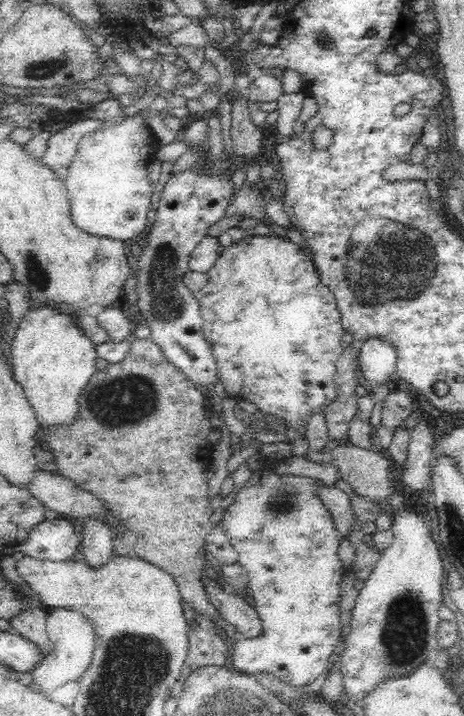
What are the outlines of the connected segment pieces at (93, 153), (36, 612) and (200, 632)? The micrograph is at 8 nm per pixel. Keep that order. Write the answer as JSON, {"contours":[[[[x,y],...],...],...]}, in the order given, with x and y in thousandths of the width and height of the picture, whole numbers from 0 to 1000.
{"contours":[[[[302,158],[179,189],[138,251],[159,313],[188,325],[261,337],[302,327],[319,302],[330,299],[323,293],[330,256],[319,250],[315,232],[338,222],[345,207]]],[[[80,844],[43,855],[41,862],[26,863],[17,872],[26,881],[63,894],[101,915],[114,905],[99,881],[101,852]]],[[[422,863],[418,878],[409,873],[405,916],[390,933],[388,947],[375,955],[371,975],[381,975],[397,958],[397,951],[425,933],[438,930],[489,930],[494,912],[487,897],[466,885],[466,874],[448,865]]]]}

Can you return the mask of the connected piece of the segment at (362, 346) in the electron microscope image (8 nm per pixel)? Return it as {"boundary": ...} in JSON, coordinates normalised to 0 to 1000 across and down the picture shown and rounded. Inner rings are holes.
{"boundary":[[[815,469],[787,472],[767,480],[774,513],[791,529],[810,536],[838,536],[853,525],[853,493],[832,473]]]}

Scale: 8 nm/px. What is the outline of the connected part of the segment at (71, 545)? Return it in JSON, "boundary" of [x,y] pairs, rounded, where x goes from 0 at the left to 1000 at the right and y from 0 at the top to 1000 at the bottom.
{"boundary":[[[127,722],[73,735],[39,768],[63,779],[138,785],[153,782],[172,764],[175,750],[153,726]]]}

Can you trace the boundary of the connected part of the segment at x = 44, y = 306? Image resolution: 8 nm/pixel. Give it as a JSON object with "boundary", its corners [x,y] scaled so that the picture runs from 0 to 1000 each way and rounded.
{"boundary":[[[93,419],[82,427],[67,427],[39,450],[30,475],[26,475],[26,517],[30,529],[47,538],[52,550],[75,574],[84,591],[134,594],[153,591],[168,573],[170,547],[185,539],[207,517],[207,482],[183,468],[168,446],[159,443],[159,430],[123,427],[125,422]]]}

